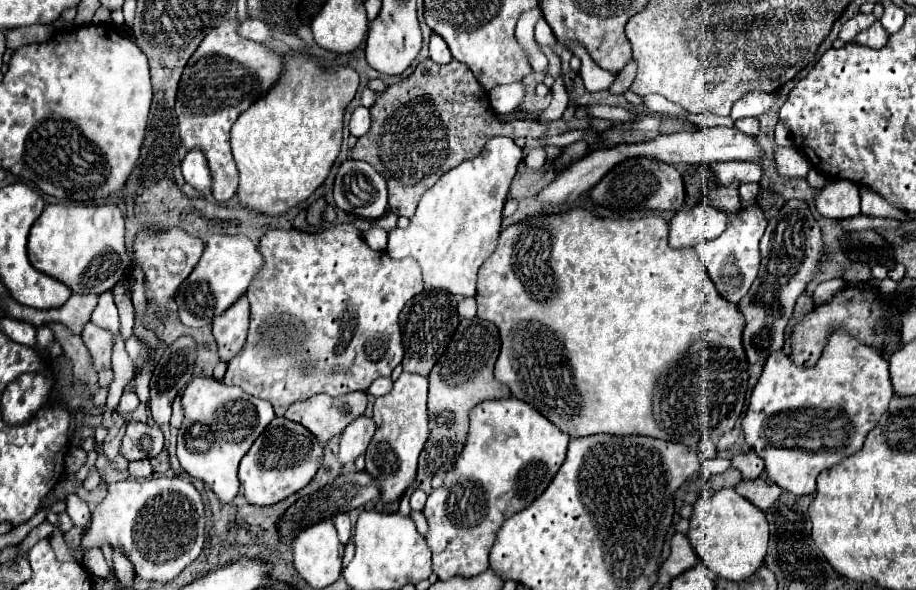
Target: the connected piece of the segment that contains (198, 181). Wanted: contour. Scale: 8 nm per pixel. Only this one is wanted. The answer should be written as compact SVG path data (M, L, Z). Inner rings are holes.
M201 149L187 151L185 159L181 161L181 171L189 185L199 189L203 195L207 195L207 191L211 189L211 173L207 167L205 153Z

